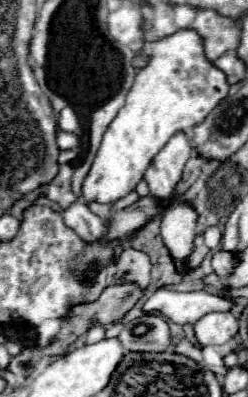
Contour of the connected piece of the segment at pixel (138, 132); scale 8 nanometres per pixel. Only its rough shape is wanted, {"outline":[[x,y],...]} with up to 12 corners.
{"outline":[[197,32],[149,64],[103,136],[85,204],[135,190],[153,156],[227,96]]}

